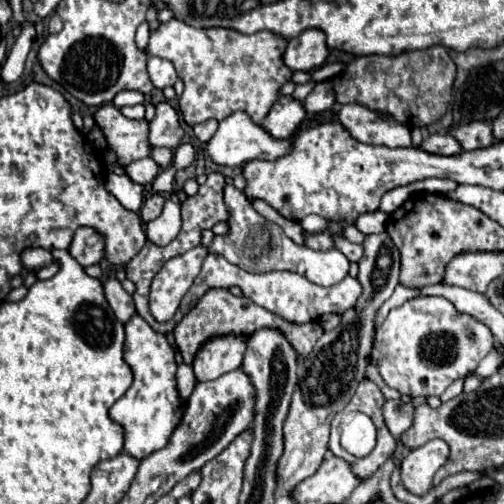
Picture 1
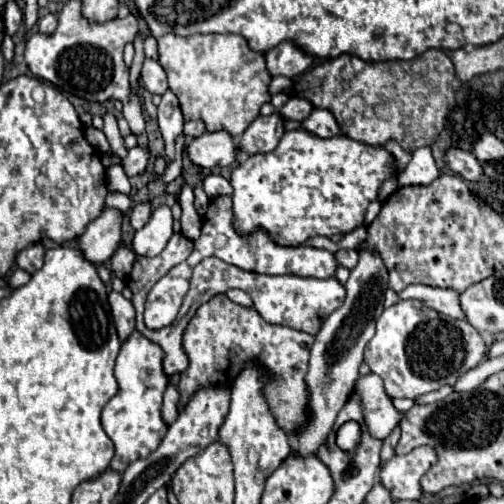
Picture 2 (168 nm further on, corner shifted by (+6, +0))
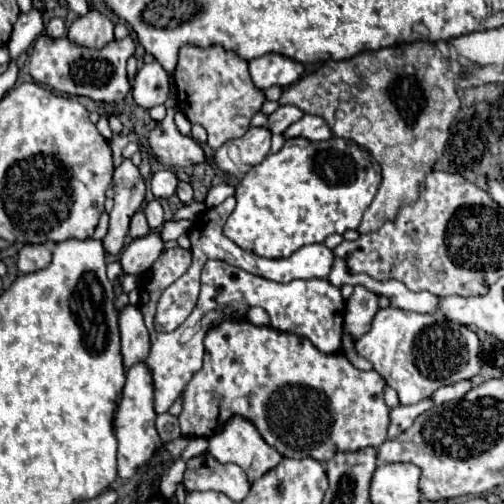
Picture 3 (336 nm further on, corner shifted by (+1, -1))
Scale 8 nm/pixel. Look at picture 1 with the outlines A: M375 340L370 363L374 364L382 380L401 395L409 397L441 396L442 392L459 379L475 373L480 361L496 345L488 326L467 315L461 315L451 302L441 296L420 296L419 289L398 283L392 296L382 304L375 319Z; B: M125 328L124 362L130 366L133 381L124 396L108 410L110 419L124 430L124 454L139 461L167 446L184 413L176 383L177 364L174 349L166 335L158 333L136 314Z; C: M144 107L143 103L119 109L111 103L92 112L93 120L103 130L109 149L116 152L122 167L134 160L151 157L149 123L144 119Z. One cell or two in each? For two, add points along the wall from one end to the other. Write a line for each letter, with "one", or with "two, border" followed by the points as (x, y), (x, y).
A: two, border (418, 295), (395, 307), (376, 327)
B: one
C: two, border (121, 109), (121, 112), (131, 119), (143, 119)

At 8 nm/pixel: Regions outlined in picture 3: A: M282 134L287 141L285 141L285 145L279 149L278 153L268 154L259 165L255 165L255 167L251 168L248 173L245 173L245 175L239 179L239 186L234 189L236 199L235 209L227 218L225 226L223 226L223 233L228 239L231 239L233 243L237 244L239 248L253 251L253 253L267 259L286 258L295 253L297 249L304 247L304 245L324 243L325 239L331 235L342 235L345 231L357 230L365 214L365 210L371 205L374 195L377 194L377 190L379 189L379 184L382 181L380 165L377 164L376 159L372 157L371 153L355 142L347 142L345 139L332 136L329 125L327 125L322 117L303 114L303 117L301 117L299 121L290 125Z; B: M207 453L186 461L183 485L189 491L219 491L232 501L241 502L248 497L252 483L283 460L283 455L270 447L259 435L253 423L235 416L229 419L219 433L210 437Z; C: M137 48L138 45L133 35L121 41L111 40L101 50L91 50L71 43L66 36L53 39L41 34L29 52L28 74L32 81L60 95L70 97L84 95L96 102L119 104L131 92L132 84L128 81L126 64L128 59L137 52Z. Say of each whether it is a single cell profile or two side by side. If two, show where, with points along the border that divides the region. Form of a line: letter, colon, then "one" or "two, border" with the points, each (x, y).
A: two, border (332, 136), (323, 140), (310, 140), (303, 136), (294, 136), (286, 139)
B: two, border (206, 453), (223, 463), (234, 462), (247, 475), (251, 483)
C: one

